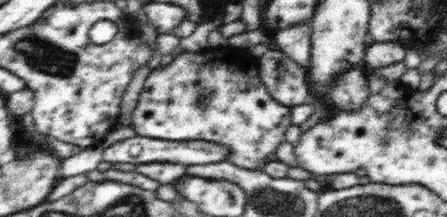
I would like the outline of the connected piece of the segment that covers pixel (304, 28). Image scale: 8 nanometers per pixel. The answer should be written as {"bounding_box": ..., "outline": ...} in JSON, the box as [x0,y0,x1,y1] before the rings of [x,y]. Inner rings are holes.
{"bounding_box":[272,22,311,67],"outline":[[[309,22],[276,32],[272,38],[273,46],[285,52],[301,67],[310,66],[311,26]]]}

